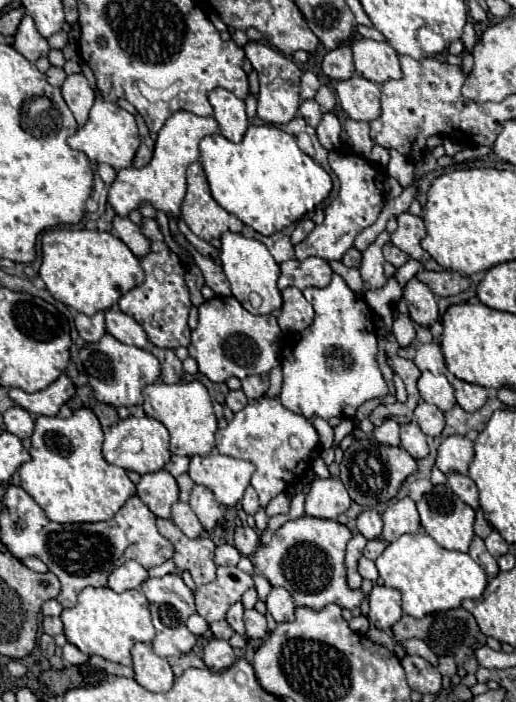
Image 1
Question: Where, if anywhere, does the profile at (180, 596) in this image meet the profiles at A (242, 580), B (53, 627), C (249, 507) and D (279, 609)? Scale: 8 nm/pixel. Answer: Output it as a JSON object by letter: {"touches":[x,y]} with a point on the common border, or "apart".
{"A":{"touches":[194,601]},"B":"apart","C":"apart","D":"apart"}

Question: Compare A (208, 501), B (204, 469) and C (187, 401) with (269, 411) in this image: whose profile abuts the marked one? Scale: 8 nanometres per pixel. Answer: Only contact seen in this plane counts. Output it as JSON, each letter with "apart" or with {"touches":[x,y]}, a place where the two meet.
{"A":"apart","B":{"touches":[240,459]},"C":{"touches":[214,440]}}

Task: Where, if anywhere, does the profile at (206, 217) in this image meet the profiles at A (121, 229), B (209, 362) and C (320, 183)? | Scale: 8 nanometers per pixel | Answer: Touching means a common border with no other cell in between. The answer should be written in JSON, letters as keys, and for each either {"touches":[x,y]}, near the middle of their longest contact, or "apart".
{"A":"apart","B":"apart","C":{"touches":[215,199]}}

